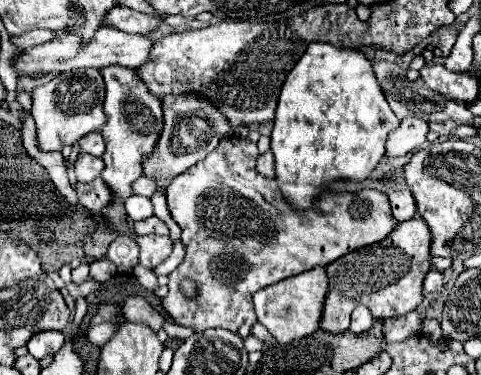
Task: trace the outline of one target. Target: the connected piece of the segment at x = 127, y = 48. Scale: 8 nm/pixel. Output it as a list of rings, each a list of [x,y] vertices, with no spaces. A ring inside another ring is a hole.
[[[100,27],[88,43],[82,43],[82,37],[78,37],[76,33],[60,33],[60,37],[54,39],[54,41],[26,49],[26,53],[18,57],[16,69],[18,69],[20,75],[24,75],[24,73],[32,75],[36,71],[68,73],[72,69],[88,69],[88,67],[102,69],[102,67],[108,67],[108,65],[122,65],[122,67],[136,69],[142,63],[146,63],[150,47],[152,47],[152,41],[148,37],[120,33],[114,27]]]

